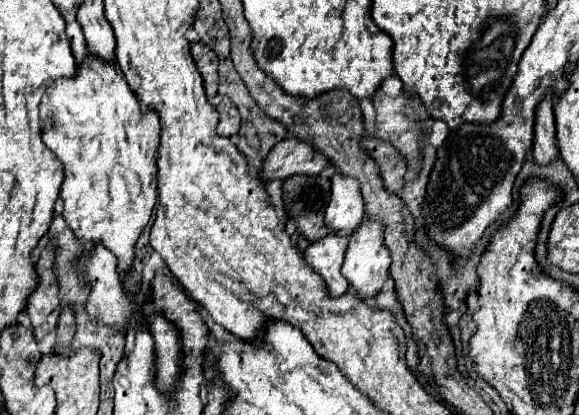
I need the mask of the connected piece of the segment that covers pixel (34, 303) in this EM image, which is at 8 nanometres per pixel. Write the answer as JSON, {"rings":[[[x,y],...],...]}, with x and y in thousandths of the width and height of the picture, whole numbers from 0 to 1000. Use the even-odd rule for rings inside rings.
{"rings":[[[83,588],[73,602],[69,627],[62,631],[62,660],[66,660],[66,689],[52,708],[41,752],[52,761],[59,814],[69,824],[83,800],[90,800],[97,790],[100,757],[104,757],[90,588]]]}

